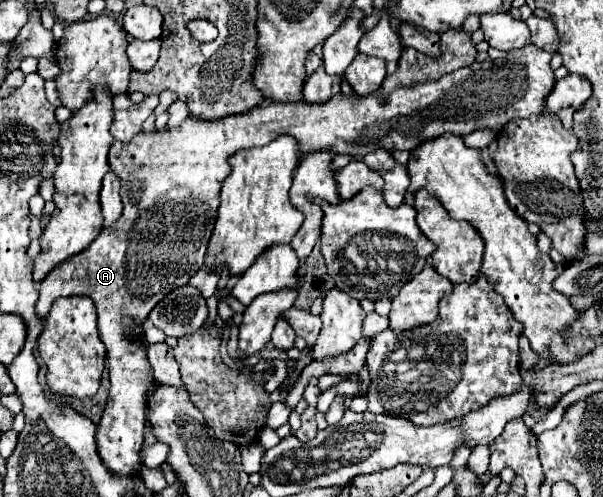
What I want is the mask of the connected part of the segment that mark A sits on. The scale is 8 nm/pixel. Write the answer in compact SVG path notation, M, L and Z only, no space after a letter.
M525 46L519 50L507 52L503 58L473 62L471 66L459 68L451 74L445 74L437 82L423 82L415 86L399 86L391 94L383 94L381 90L369 96L357 94L337 94L323 104L307 104L307 102L267 102L243 114L231 114L227 118L215 122L203 122L197 118L185 118L181 128L165 128L153 132L139 132L131 142L115 140L111 144L111 170L121 180L121 200L123 200L123 216L111 226L103 228L99 238L91 242L87 250L69 258L61 266L57 266L41 284L39 284L39 302L37 312L41 318L49 314L53 300L59 296L89 296L95 302L99 316L99 334L107 348L109 362L109 378L111 392L101 416L101 422L95 432L97 452L111 470L111 474L133 476L139 472L139 448L143 444L145 432L145 406L147 396L157 384L153 378L153 370L147 362L145 344L131 342L123 336L125 328L121 320L131 316L139 322L147 320L151 308L161 302L171 290L185 286L189 278L203 268L207 244L213 232L213 224L219 208L219 190L225 182L227 174L231 174L229 158L239 150L249 150L253 146L265 146L275 138L287 134L299 142L299 152L319 152L331 150L333 154L349 154L353 158L363 158L375 148L385 150L415 150L419 142L427 138L439 138L445 132L451 134L471 134L475 130L491 130L499 134L503 126L513 118L527 118L531 114L541 114L545 110L545 98L551 94L555 86L555 76L549 66L551 54L539 50L537 46Z

